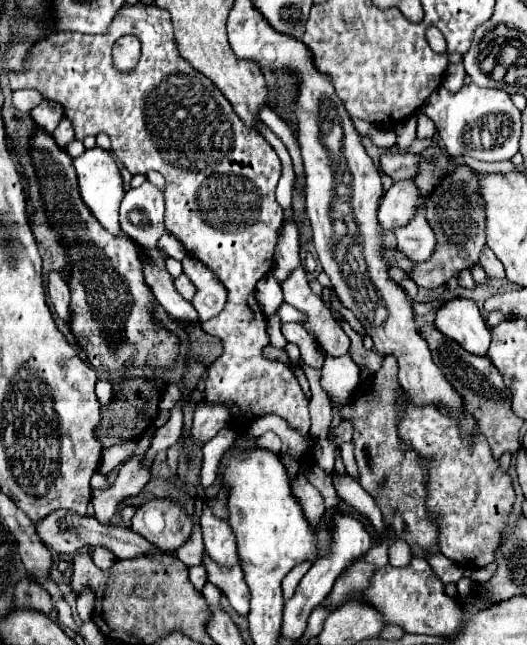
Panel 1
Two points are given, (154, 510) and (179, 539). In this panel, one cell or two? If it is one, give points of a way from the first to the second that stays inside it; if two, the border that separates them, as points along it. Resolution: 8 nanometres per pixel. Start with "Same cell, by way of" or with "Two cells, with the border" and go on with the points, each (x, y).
Same cell, by way of (157, 536)

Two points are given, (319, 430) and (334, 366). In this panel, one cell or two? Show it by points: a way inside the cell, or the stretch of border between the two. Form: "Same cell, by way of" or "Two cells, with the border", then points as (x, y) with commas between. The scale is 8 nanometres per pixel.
Two cells, with the border (320, 370), (321, 387), (323, 388), (323, 391), (327, 393), (327, 397), (329, 397), (330, 402), (332, 402), (333, 407)

